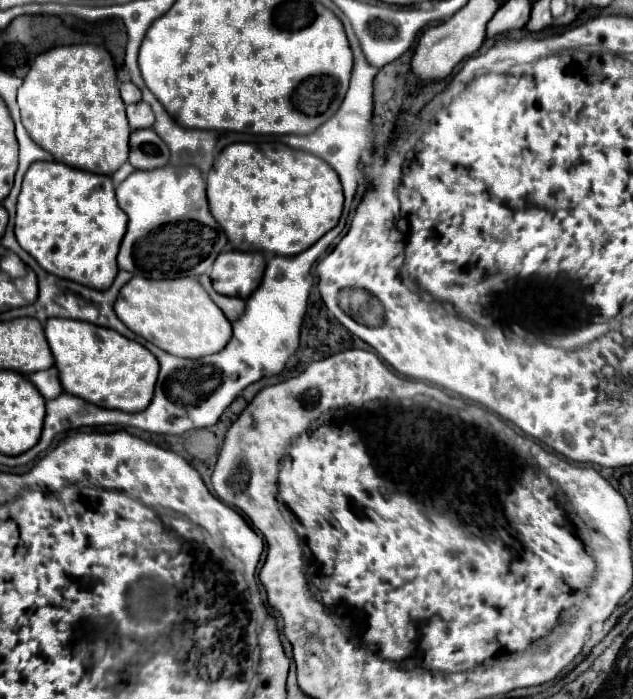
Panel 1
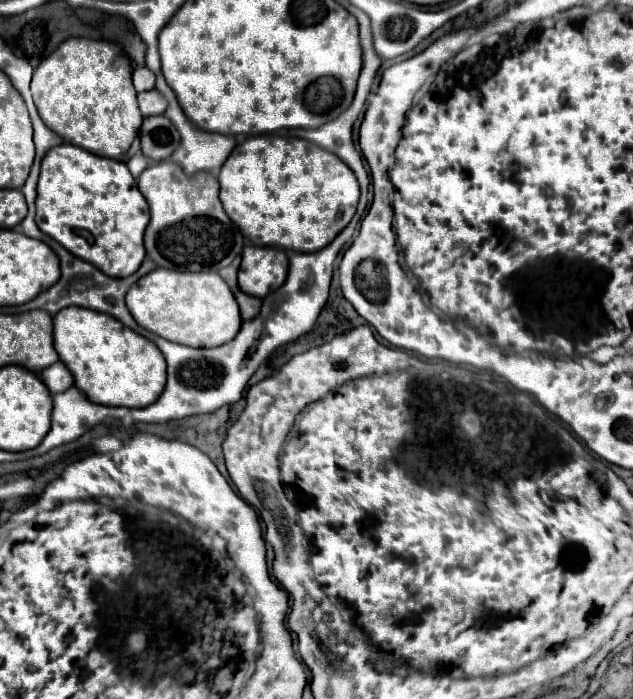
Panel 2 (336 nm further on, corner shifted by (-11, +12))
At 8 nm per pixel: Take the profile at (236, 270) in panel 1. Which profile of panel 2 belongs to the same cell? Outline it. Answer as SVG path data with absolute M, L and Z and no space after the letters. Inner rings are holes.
M246 246L242 250L242 262L238 270L238 284L244 292L256 298L264 298L280 284L288 274L288 254L278 248Z

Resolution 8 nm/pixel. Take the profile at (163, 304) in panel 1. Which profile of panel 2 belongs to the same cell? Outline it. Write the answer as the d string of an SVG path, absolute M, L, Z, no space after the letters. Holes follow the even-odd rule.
M156 268L128 290L126 304L142 328L194 348L226 344L236 336L242 324L230 288L214 272L176 272Z

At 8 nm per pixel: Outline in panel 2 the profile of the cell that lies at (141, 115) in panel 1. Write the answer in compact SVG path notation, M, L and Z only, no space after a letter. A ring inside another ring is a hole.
M148 90L138 94L138 106L142 116L154 116L154 114L164 114L168 104L158 90Z

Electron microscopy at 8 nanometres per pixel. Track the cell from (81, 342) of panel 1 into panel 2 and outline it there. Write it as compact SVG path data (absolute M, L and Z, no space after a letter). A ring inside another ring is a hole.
M68 306L54 316L54 348L60 360L74 376L74 384L88 396L88 400L104 406L144 408L158 400L166 384L166 364L162 352L148 338L120 324L116 318L80 306Z

